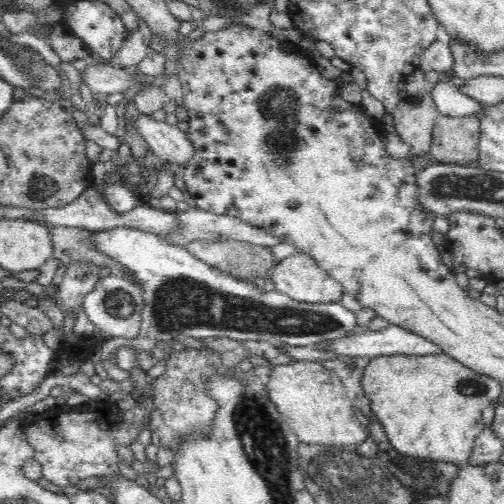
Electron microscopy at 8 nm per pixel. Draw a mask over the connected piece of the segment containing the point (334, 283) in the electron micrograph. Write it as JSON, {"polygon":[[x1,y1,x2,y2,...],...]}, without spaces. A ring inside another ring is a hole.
{"polygon":[[302,252,278,262,271,270,270,279,278,292,294,302,340,303,345,294,338,280,330,277,310,255]]}

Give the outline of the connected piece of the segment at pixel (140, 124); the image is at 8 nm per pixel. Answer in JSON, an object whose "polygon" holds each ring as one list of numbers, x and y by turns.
{"polygon":[[140,113,133,121,136,130,149,144,150,151,175,168,184,168,194,156,195,148,188,131,184,133,176,125,168,125,144,113]]}

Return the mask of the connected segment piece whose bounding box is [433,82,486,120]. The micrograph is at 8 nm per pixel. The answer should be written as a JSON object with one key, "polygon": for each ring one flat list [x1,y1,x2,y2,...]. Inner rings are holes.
{"polygon":[[436,83,433,101,436,103,439,114,444,116,479,115,479,119,482,120,480,113,482,108,486,108,486,105,478,100,462,94,452,83]]}

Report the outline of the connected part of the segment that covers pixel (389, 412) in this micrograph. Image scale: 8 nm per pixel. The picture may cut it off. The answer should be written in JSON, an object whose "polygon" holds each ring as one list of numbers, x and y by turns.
{"polygon":[[450,355,374,356,369,359,362,374,362,387,370,399,371,411,383,426,396,452,430,462,467,462,473,452,476,437,484,430,484,410,494,400,501,400,502,388,498,380,467,368]]}

